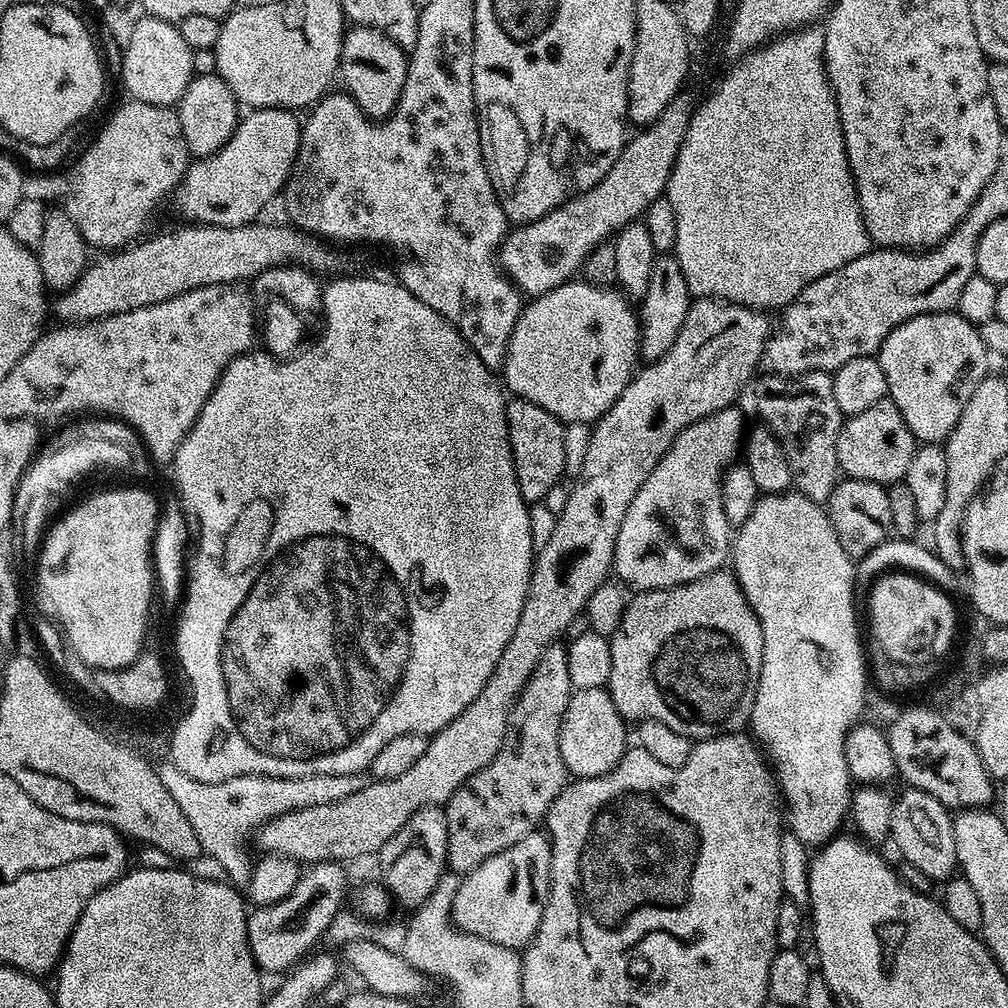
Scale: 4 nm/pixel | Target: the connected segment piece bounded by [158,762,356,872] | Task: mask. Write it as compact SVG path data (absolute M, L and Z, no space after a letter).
M171 762L161 763L158 771L166 790L170 790L170 798L174 798L174 802L178 802L178 806L182 806L182 814L186 814L186 818L190 818L190 826L194 826L194 834L198 834L201 849L207 855L209 852L228 872L232 872L236 868L236 844L242 843L247 836L249 839L257 828L275 818L272 808L284 808L288 812L288 804L286 804L288 798L306 796L306 794L310 794L312 800L320 800L320 796L328 794L328 798L332 802L332 792L340 790L340 794L344 798L344 788L348 788L350 794L352 794L352 786L356 784L356 772L354 774L314 774L313 776L295 776L294 778L286 778L285 776L239 776L238 778L230 778L226 782L203 784L194 778L190 778L190 774L182 774L182 770L178 770L176 765Z

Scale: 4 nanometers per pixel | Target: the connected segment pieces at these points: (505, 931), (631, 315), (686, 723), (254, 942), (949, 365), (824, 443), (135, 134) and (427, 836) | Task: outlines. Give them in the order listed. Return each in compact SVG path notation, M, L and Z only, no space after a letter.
M537 830L526 834L522 842L514 842L514 846L502 850L502 854L494 854L494 858L486 858L482 866L467 873L461 879L464 881L455 885L456 893L452 899L452 923L466 934L474 934L486 942L494 942L503 948L517 950L527 948L542 922L544 901L548 898L551 853L551 839L543 831Z
M580 278L573 279L569 283L558 286L546 294L529 299L521 307L520 317L514 326L514 334L510 334L510 342L508 343L502 369L503 387L513 397L534 402L534 406L542 406L542 410L546 410L555 420L561 421L565 425L571 426L571 424L588 423L588 425L591 425L593 422L599 420L601 416L604 416L610 410L610 406L614 406L614 402L620 397L622 390L626 390L626 386L632 380L638 368L638 361L640 360L640 322L637 309L633 305L631 308L628 304L631 304L629 297L625 296L623 292L617 290L615 287L599 288L593 284L585 284L583 279Z
M728 570L711 572L709 576L703 576L694 582L686 582L673 588L640 590L633 596L636 597L633 600L631 597L627 601L622 622L618 626L618 630L614 630L614 634L608 642L610 646L610 678L606 685L606 691L610 694L620 717L625 722L657 720L670 727L671 730L676 730L678 734L688 737L692 742L709 740L712 736L725 736L728 732L741 731L749 723L752 707L754 706L756 687L762 670L764 635L762 634L760 619L756 617L756 611L748 605L746 594L740 588L740 583L736 580L735 575Z
M340 862L311 865L301 875L298 886L294 886L282 902L253 907L247 913L250 954L261 973L287 973L317 947L327 926L345 907L344 891L348 888L348 876L344 868L345 865Z
M955 311L922 314L902 322L886 334L880 344L878 359L882 374L886 374L888 396L903 410L906 426L920 442L947 441L958 418L962 418L962 410L966 410L966 402L970 402L970 394L974 394L978 382L990 372L990 353L982 342L977 325L964 320Z
M807 372L801 376L764 374L755 384L756 408L764 419L761 421L782 442L782 450L786 450L795 491L815 504L827 505L841 475L836 447L842 414L838 402L834 402L831 375L827 372Z
M129 99L127 103L101 126L96 141L80 157L75 157L76 165L69 170L68 185L64 188L64 212L70 214L74 226L78 226L82 238L93 249L119 250L139 241L149 231L148 223L151 222L156 207L167 196L169 199L170 194L175 193L190 163L180 113L175 107L147 104L133 99Z
M443 807L423 808L413 814L410 822L406 822L406 826L402 826L402 830L398 830L398 834L394 834L394 838L390 838L386 846L380 848L379 879L399 907L401 904L407 910L419 908L420 904L430 898L430 894L434 894L438 882L445 879L448 862L447 837Z

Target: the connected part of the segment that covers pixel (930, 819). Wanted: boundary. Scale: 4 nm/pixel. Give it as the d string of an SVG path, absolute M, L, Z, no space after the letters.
M905 787L903 791L893 802L889 828L891 843L896 843L897 850L904 855L904 864L922 870L926 877L934 882L951 880L958 868L953 813L942 802L938 802L934 794L926 794L926 790Z

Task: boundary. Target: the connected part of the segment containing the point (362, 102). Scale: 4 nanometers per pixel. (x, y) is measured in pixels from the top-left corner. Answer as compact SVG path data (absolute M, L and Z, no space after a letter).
M352 26L345 31L340 51L339 79L352 100L368 115L369 121L385 120L396 109L408 77L410 56L393 40L373 28Z

